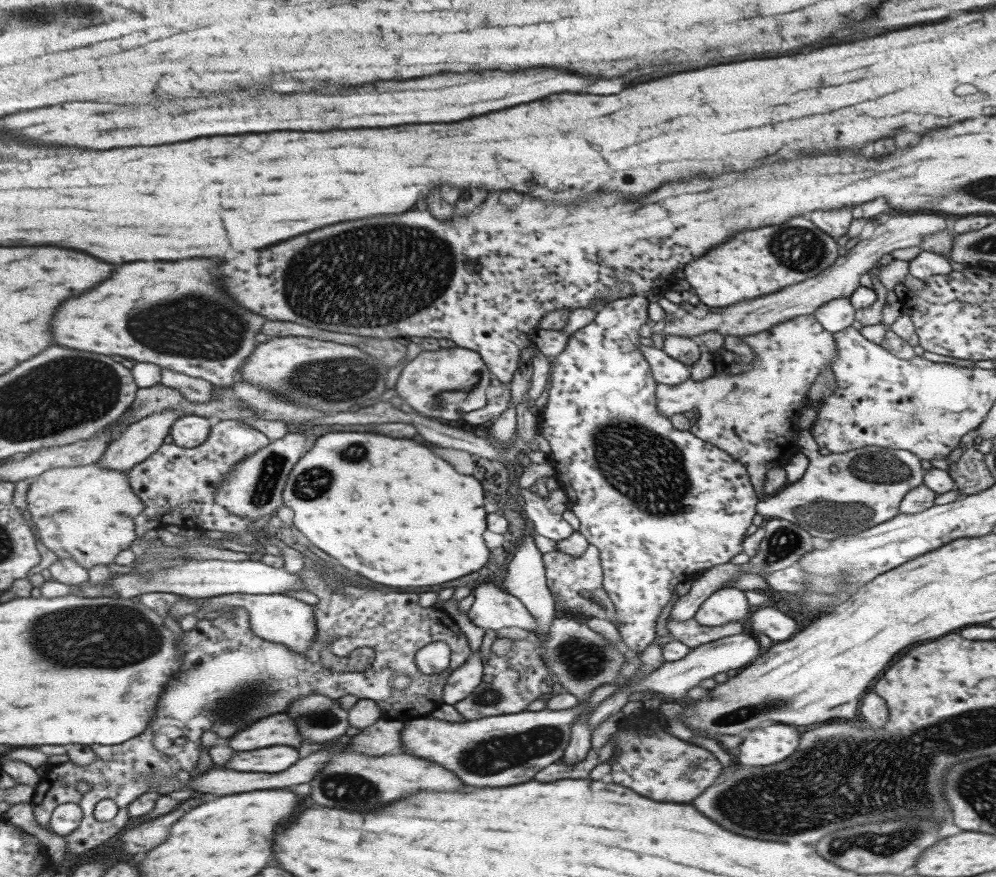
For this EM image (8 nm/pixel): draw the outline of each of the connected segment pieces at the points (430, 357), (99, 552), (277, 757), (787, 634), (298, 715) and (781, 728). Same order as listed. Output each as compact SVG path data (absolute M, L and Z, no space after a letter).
M455 346L437 351L420 351L405 363L393 389L414 413L447 422L459 420L463 414L485 406L485 389L491 379L492 373L478 352Z
M100 465L53 468L30 482L27 491L27 512L37 528L42 544L60 558L70 558L85 568L115 562L117 554L131 548L137 540L136 518L145 512L144 500L134 491L127 471L113 470Z
M269 746L251 752L235 752L227 762L227 770L237 772L281 772L297 760L297 750L289 746Z
M771 605L753 608L748 621L754 634L765 634L775 644L791 638L798 630L796 622Z
M310 694L289 708L289 716L297 724L303 738L325 742L343 736L349 726L347 710L341 710L336 700L321 694Z
M787 724L753 730L741 744L737 762L747 766L769 766L785 760L797 748L799 732Z

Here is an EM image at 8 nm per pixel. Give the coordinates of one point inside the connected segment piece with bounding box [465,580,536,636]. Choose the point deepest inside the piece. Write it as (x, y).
(492, 607)

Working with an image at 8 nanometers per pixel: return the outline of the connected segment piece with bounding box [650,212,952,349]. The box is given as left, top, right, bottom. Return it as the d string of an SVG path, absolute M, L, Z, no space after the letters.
M917 212L911 215L895 215L889 217L883 224L874 224L874 231L867 239L858 241L852 248L846 250L846 254L838 256L832 263L819 274L787 286L779 292L773 292L769 296L761 296L757 300L743 300L741 304L731 304L725 308L717 308L707 311L702 318L693 317L689 312L680 313L675 321L665 323L661 333L652 333L653 347L662 348L662 340L665 335L680 336L692 339L702 332L717 331L724 337L747 336L748 334L761 332L763 329L779 324L781 321L791 320L794 316L811 315L822 304L834 298L848 298L860 285L860 276L866 274L874 267L882 254L896 254L902 248L918 246L920 240L926 234L935 234L950 227L952 218L943 213Z

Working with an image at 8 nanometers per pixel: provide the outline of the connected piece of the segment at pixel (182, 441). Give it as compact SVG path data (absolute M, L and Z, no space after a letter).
M190 415L178 419L172 426L170 435L174 444L182 448L196 448L208 439L210 431L207 419Z

